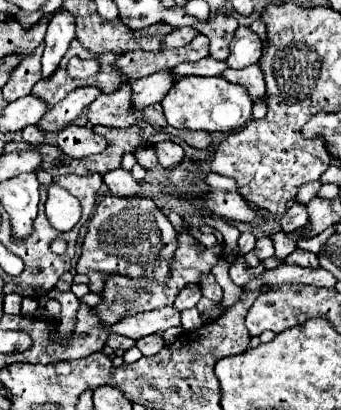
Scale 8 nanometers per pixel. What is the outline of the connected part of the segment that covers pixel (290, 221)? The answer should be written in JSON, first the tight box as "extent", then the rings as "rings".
{"extent":[281,202,307,232],"rings":[[[293,202],[289,210],[285,212],[285,216],[281,218],[283,232],[293,232],[299,226],[303,226],[305,222],[307,222],[307,210],[305,210],[305,204],[299,204],[299,202]]]}

